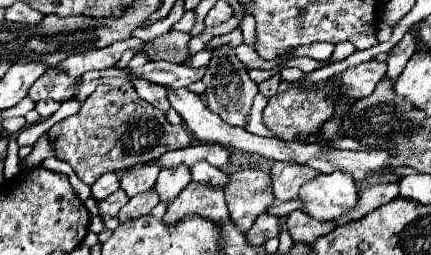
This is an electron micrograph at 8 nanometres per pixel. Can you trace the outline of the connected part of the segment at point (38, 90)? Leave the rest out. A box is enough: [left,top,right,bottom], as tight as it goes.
[28,68,80,102]

